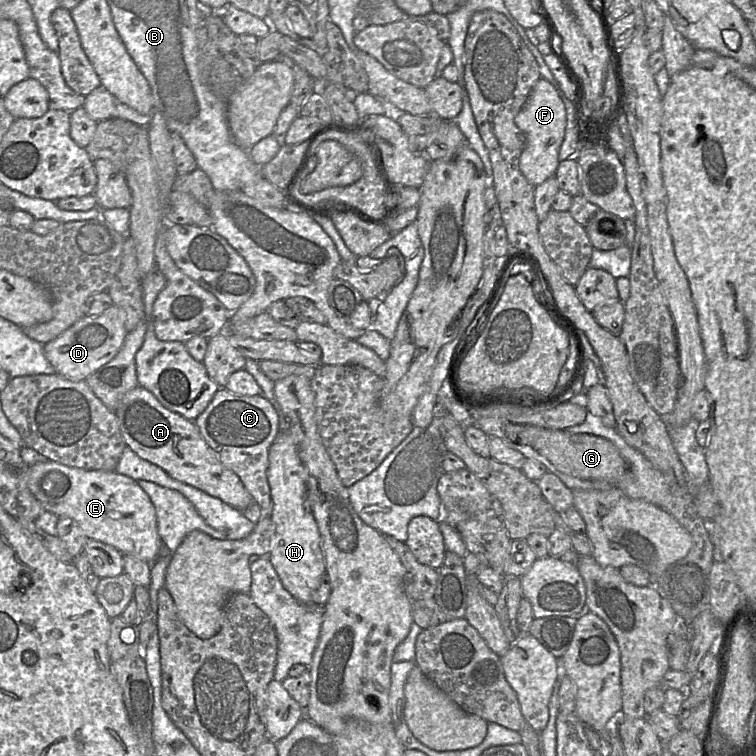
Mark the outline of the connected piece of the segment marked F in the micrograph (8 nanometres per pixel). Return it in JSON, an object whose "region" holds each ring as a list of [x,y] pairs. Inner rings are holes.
{"region":[[[542,77],[537,80],[514,122],[525,135],[525,148],[519,161],[521,173],[536,187],[555,175],[559,165],[560,147],[566,133],[567,112],[555,87]]]}

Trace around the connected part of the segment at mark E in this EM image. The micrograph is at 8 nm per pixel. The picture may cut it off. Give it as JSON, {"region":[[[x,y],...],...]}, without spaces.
{"region":[[[47,460],[29,465],[28,487],[46,511],[72,518],[88,538],[108,544],[122,555],[130,555],[148,563],[155,562],[161,556],[163,542],[157,530],[155,507],[138,481],[116,471],[82,469]]]}

